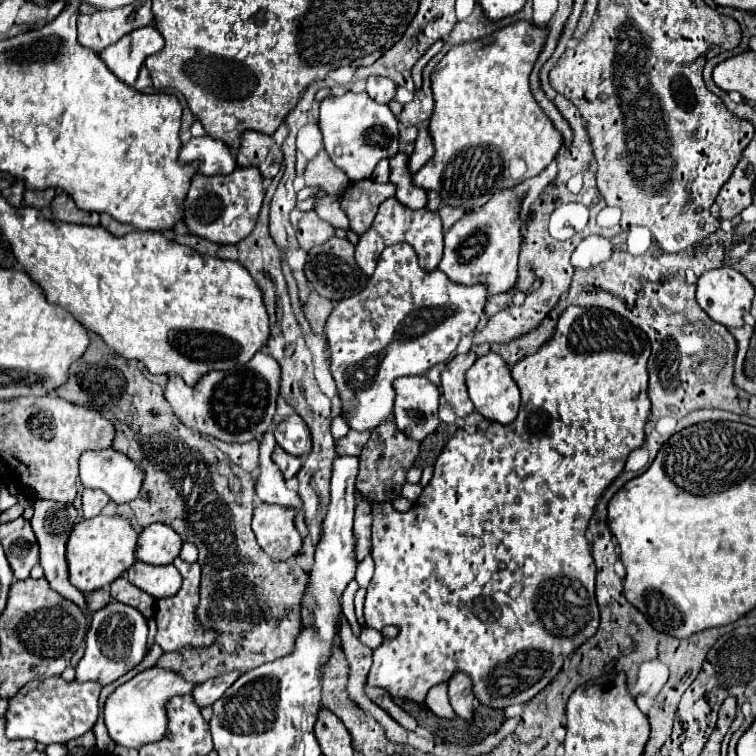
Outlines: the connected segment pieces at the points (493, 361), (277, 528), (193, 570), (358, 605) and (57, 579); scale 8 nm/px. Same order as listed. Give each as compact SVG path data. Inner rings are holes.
M489 353L485 357L479 357L473 363L473 367L465 373L465 379L467 379L465 383L467 383L467 389L469 389L469 397L475 405L475 409L485 419L501 423L501 425L507 425L507 423L515 421L517 409L519 409L519 387L511 377L509 367L505 365L505 361L499 355Z
M257 503L253 515L253 533L259 547L275 561L285 561L301 551L301 535L295 527L295 509Z
M181 557L173 561L177 571L183 578L183 584L179 593L169 599L157 599L155 619L157 619L157 635L155 643L161 645L163 651L177 651L187 647L209 647L217 641L217 631L201 625L197 621L197 605L199 605L199 579L201 579L201 565L199 563L185 563Z
M359 588L354 597L355 614L357 615L357 620L360 625L365 624L365 619L363 615L365 596L366 596L366 589Z
M35 501L33 503L35 507L35 515L31 519L31 525L33 525L33 531L35 531L35 537L39 541L39 547L41 547L41 567L45 571L45 579L49 581L51 589L55 589L59 595L67 597L69 601L73 601L79 609L83 609L87 613L87 603L85 603L85 595L75 589L69 581L69 571L67 571L67 559L65 559L65 547L67 547L67 539L69 539L69 533L75 525L75 517L77 517L77 509L69 503L57 503L57 501Z

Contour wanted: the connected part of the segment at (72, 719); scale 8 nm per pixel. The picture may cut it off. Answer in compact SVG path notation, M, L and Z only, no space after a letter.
M53 677L45 681L31 681L9 701L7 717L7 737L25 739L31 737L39 743L69 743L71 739L81 737L91 731L99 717L99 693L101 687L95 681L79 685L77 681L67 683L63 677Z

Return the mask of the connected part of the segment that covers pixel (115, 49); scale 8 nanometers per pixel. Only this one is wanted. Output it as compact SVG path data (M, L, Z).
M149 25L121 37L121 41L113 43L109 49L105 49L105 53L101 53L101 59L123 83L135 85L143 61L161 49L163 37L153 25Z

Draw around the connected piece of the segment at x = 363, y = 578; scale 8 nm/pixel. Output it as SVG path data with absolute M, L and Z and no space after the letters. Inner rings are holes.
M368 555L361 563L359 563L355 574L355 580L359 586L369 585L374 574L374 568L375 564L371 555Z

